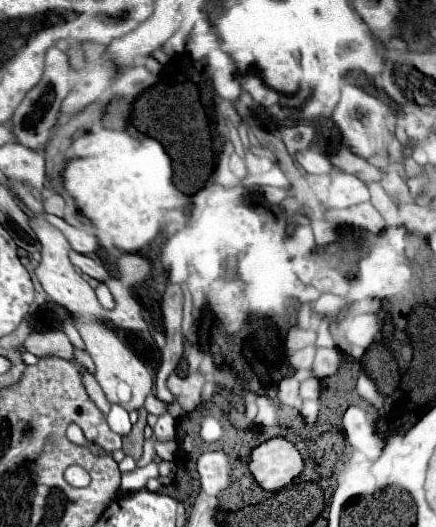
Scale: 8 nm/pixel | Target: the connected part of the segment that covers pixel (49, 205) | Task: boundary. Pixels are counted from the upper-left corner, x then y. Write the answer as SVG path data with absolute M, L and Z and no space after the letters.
M49 193L49 197L45 199L45 211L51 213L51 215L61 215L63 207L65 207L63 197L57 195L57 193Z

